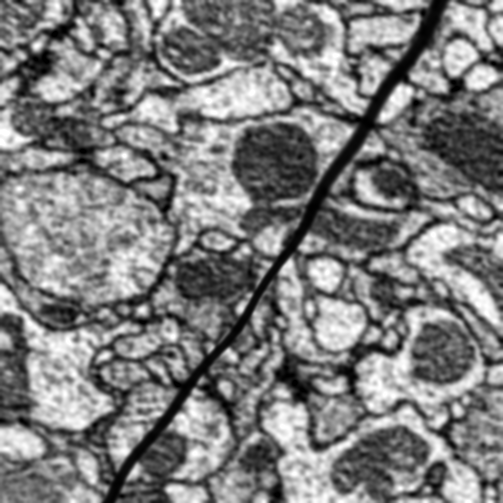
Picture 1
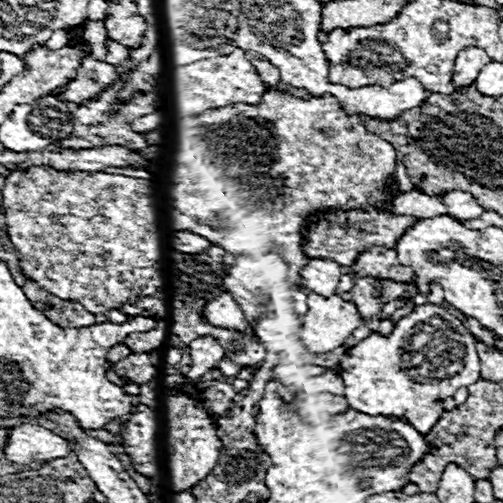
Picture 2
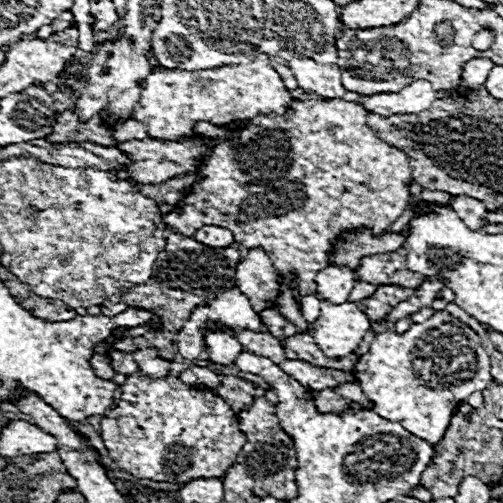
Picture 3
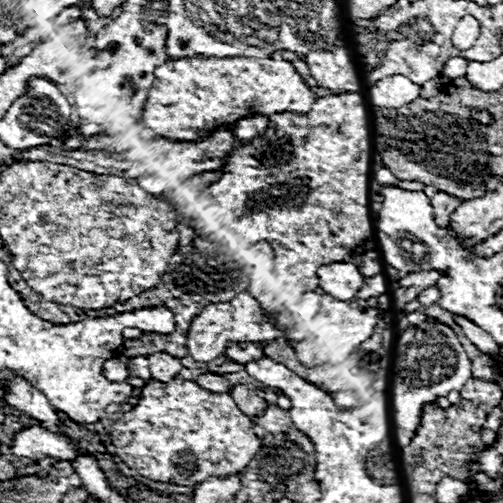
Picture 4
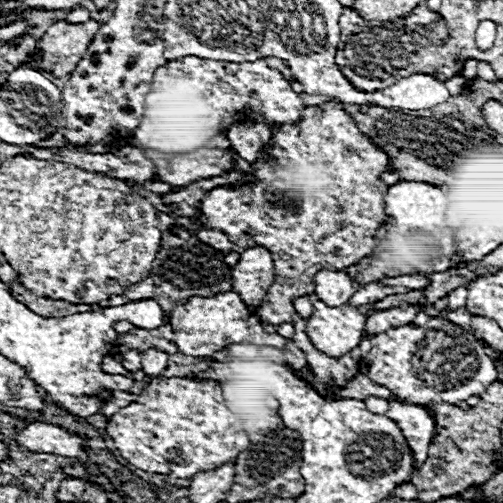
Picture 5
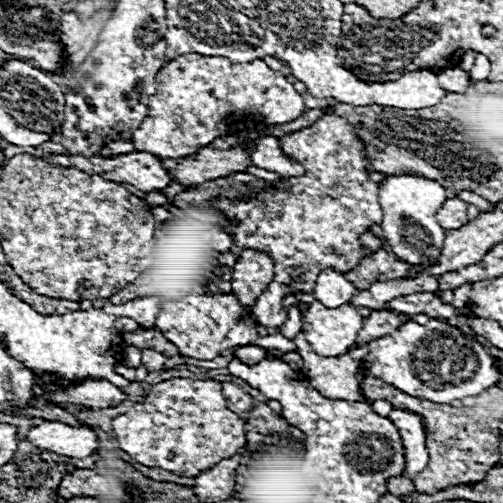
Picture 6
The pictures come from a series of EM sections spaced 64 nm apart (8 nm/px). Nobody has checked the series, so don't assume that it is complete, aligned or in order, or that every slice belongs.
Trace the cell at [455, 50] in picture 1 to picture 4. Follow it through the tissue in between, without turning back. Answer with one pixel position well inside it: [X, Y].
[455, 68]

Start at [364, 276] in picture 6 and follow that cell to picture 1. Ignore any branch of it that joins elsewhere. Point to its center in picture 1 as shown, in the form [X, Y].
[393, 264]

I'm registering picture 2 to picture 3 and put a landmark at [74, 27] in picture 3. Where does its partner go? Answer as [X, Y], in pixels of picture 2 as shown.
[94, 32]

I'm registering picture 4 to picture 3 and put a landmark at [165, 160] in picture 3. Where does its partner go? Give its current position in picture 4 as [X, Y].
[168, 157]

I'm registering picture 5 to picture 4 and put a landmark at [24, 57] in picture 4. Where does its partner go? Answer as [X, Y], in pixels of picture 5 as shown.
[14, 53]

